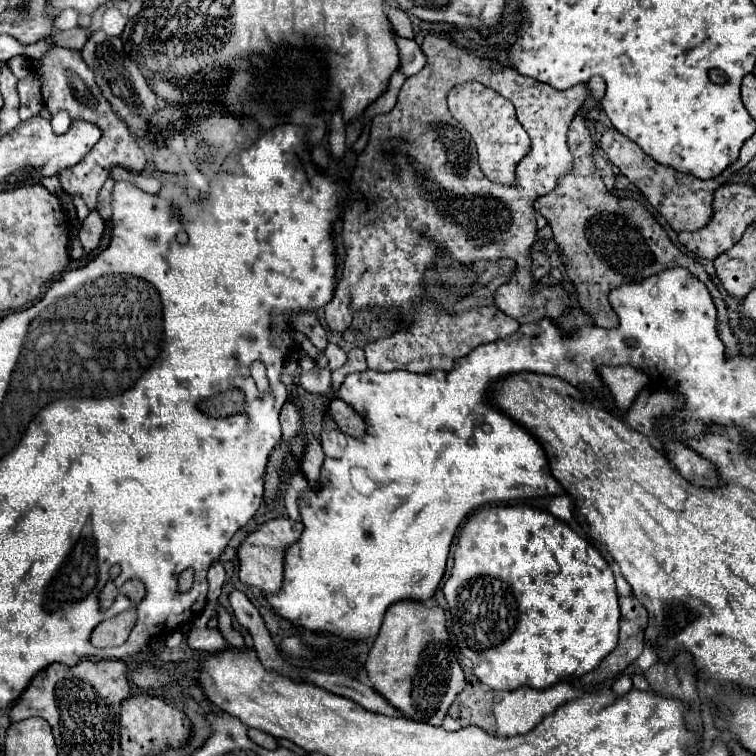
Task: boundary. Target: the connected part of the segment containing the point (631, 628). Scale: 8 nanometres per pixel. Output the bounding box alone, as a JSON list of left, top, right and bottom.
[580,597,648,683]

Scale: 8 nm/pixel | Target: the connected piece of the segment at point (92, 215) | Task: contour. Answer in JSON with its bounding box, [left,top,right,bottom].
[78,211,104,251]

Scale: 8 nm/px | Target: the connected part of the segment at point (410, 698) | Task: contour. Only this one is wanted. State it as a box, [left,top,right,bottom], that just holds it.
[364,599,466,725]

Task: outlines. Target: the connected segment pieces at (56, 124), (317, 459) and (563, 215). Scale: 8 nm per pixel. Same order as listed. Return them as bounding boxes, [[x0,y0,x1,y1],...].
[[52,111,70,133],[302,433,324,489],[534,113,738,355]]

